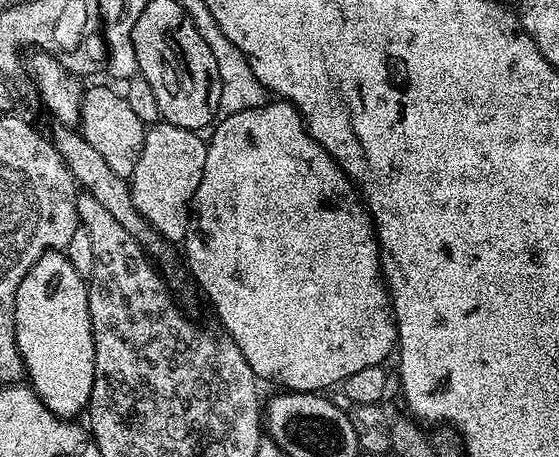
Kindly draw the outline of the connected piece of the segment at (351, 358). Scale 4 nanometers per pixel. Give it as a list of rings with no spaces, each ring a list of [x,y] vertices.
[[[272,99],[269,100],[267,105],[259,105],[250,111],[242,111],[238,115],[230,115],[229,117],[223,118],[219,123],[221,125],[217,127],[216,134],[210,137],[208,141],[206,167],[202,171],[202,183],[198,183],[196,199],[192,206],[192,212],[188,222],[188,233],[184,236],[182,248],[188,252],[188,269],[192,272],[192,277],[196,280],[197,287],[208,296],[208,301],[212,304],[212,309],[216,312],[217,319],[224,324],[225,330],[223,329],[223,332],[236,344],[238,351],[242,351],[246,363],[250,363],[250,367],[256,372],[257,378],[259,378],[261,382],[273,381],[274,384],[280,385],[276,387],[284,391],[294,393],[320,393],[321,391],[328,391],[324,389],[330,388],[331,385],[339,386],[347,377],[364,370],[365,367],[374,367],[375,365],[383,366],[385,364],[384,360],[386,360],[391,353],[393,356],[394,350],[398,345],[396,318],[392,315],[392,301],[388,298],[388,286],[385,285],[380,271],[380,243],[376,240],[376,226],[372,223],[371,215],[368,214],[367,209],[364,208],[363,200],[356,186],[353,185],[352,182],[348,180],[347,175],[340,170],[338,162],[308,134],[303,117],[300,116],[300,112],[293,107],[290,101]]]

